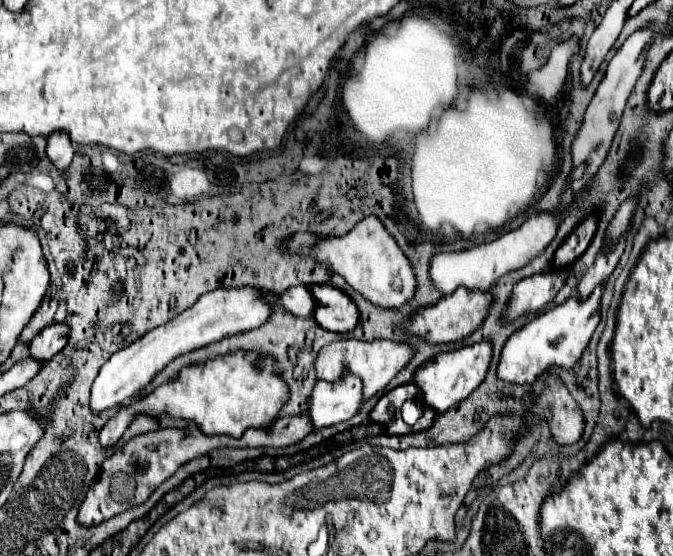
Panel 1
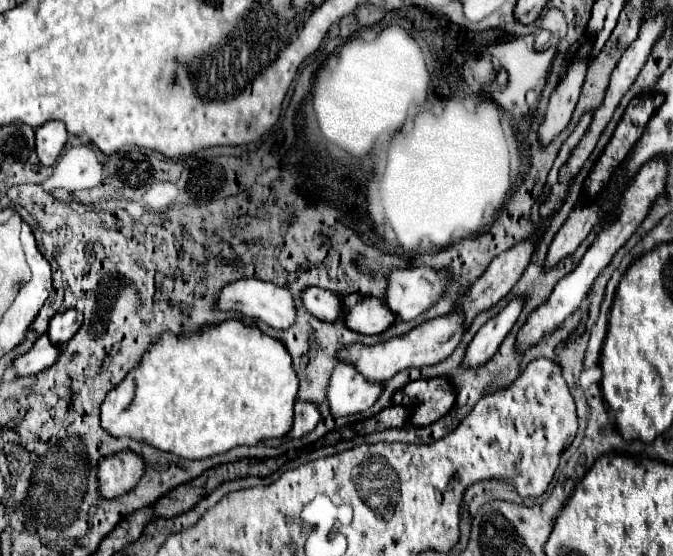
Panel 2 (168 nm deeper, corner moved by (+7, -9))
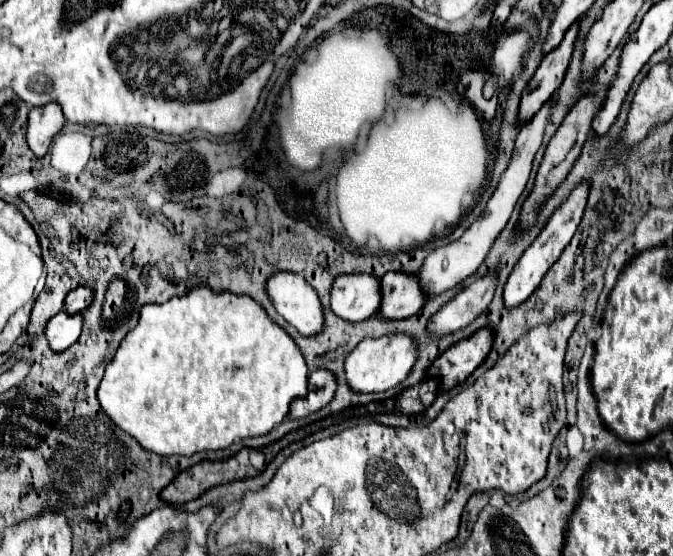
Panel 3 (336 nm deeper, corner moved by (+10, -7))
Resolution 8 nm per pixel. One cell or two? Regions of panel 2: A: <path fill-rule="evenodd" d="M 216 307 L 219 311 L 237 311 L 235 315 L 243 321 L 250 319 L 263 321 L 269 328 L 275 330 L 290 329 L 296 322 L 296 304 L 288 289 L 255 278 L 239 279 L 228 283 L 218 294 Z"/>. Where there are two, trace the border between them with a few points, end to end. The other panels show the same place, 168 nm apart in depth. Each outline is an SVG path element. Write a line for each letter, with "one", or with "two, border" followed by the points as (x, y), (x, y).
A: one

